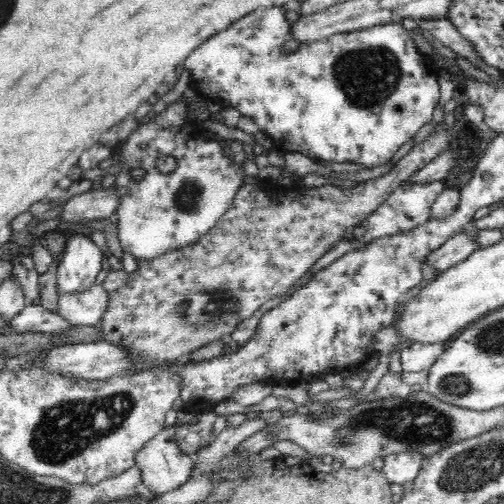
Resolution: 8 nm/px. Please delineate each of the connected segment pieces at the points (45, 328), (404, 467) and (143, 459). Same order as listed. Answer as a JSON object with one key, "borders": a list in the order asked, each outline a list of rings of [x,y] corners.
{"borders":[[[[39,303],[26,304],[22,311],[9,322],[9,327],[15,332],[45,332],[45,333],[67,333],[74,324],[43,308]]],[[[414,450],[390,454],[384,458],[385,463],[382,471],[391,483],[403,485],[418,476],[423,458],[424,456]]],[[[178,422],[174,426],[162,428],[160,434],[156,434],[148,442],[145,442],[144,446],[136,452],[135,465],[140,469],[143,484],[157,496],[162,496],[164,493],[178,488],[192,478],[194,457],[184,453],[180,449],[180,445],[176,443],[176,434],[179,428]]]]}

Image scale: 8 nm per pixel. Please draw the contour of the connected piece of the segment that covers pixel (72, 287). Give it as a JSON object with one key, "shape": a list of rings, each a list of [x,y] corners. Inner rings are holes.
{"shape":[[[74,232],[61,256],[57,265],[58,291],[81,293],[96,286],[103,254],[90,235]]]}

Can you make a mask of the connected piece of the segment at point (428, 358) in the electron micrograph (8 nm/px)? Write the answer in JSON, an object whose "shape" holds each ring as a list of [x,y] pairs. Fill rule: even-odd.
{"shape":[[[413,342],[401,350],[401,366],[404,372],[418,372],[429,368],[440,358],[445,350],[445,343],[424,344]]]}

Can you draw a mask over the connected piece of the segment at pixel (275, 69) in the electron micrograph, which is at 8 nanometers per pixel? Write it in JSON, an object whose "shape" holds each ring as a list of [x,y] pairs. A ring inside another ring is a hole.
{"shape":[[[266,8],[266,10],[252,12],[252,14],[236,20],[236,24],[232,24],[230,28],[218,32],[216,36],[212,36],[204,44],[200,44],[184,61],[184,67],[191,74],[190,80],[193,87],[201,96],[207,97],[212,101],[222,102],[222,100],[228,100],[230,107],[238,110],[240,114],[252,118],[258,124],[260,130],[266,132],[272,138],[274,148],[278,148],[282,152],[300,152],[312,160],[320,159],[335,163],[362,164],[366,169],[373,169],[388,162],[402,145],[413,140],[416,132],[433,119],[432,112],[434,112],[434,108],[438,105],[438,100],[440,100],[437,66],[431,57],[420,53],[416,49],[416,45],[414,45],[414,41],[410,37],[410,31],[404,29],[400,22],[373,26],[367,29],[356,29],[352,32],[336,33],[322,40],[300,43],[296,51],[282,53],[280,44],[288,35],[287,27],[286,8]],[[270,32],[282,32],[282,36],[280,38],[276,36],[274,38],[276,42],[270,42]]]}

